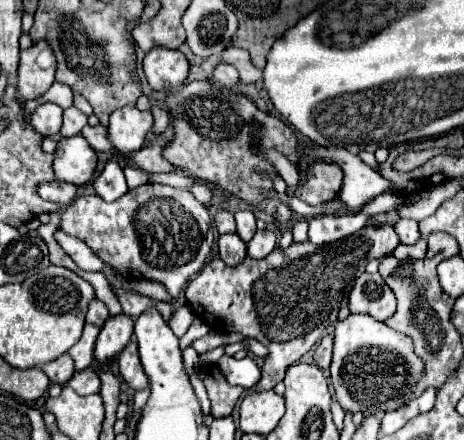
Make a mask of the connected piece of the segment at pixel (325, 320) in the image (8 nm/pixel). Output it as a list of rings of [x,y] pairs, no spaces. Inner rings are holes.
[[[368,225],[350,237],[344,237],[340,241],[334,241],[334,243],[328,243],[322,247],[312,245],[308,239],[302,243],[292,243],[286,249],[276,247],[268,257],[264,257],[264,259],[246,257],[238,267],[228,267],[218,257],[214,257],[188,283],[186,301],[196,315],[204,317],[204,321],[208,323],[208,327],[212,331],[242,333],[246,337],[258,339],[268,349],[268,355],[264,357],[262,379],[258,381],[256,391],[274,389],[276,383],[280,383],[284,379],[286,369],[290,365],[294,365],[296,361],[300,361],[300,357],[306,355],[310,351],[310,347],[322,337],[324,329],[336,321],[336,315],[338,315],[336,309],[340,309],[342,303],[348,303],[348,293],[356,281],[356,275],[358,275],[358,271],[364,273],[368,259],[378,259],[378,257],[390,255],[398,243],[400,241],[396,237],[394,227]]]

